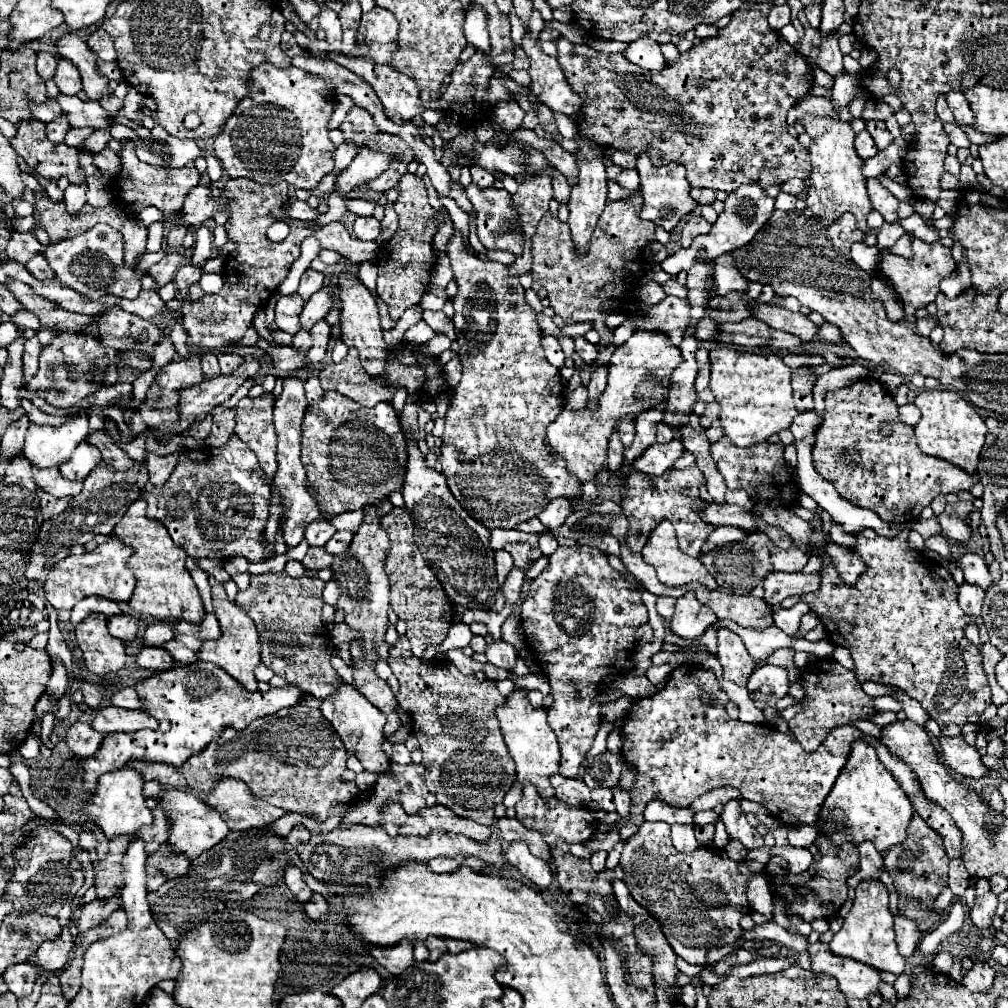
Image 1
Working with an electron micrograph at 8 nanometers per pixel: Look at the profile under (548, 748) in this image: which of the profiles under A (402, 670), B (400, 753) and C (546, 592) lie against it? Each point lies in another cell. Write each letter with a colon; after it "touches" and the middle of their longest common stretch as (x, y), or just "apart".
A: touches (504, 739)
B: apart
C: touches (556, 740)

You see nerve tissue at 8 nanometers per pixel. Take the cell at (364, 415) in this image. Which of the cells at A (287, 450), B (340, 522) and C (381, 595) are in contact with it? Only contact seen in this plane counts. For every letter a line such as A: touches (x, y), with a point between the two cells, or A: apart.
A: touches (300, 446)
B: touches (345, 512)
C: touches (369, 504)

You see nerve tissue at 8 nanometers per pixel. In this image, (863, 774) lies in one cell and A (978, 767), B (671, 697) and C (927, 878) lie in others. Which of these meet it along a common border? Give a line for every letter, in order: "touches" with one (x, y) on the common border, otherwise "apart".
A: apart
B: touches (881, 763)
C: touches (905, 838)

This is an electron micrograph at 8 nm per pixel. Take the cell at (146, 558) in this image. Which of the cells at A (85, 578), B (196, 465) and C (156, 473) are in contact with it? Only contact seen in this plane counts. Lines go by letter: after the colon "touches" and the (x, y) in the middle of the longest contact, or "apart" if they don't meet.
A: touches (127, 564)
B: touches (164, 526)
C: apart

